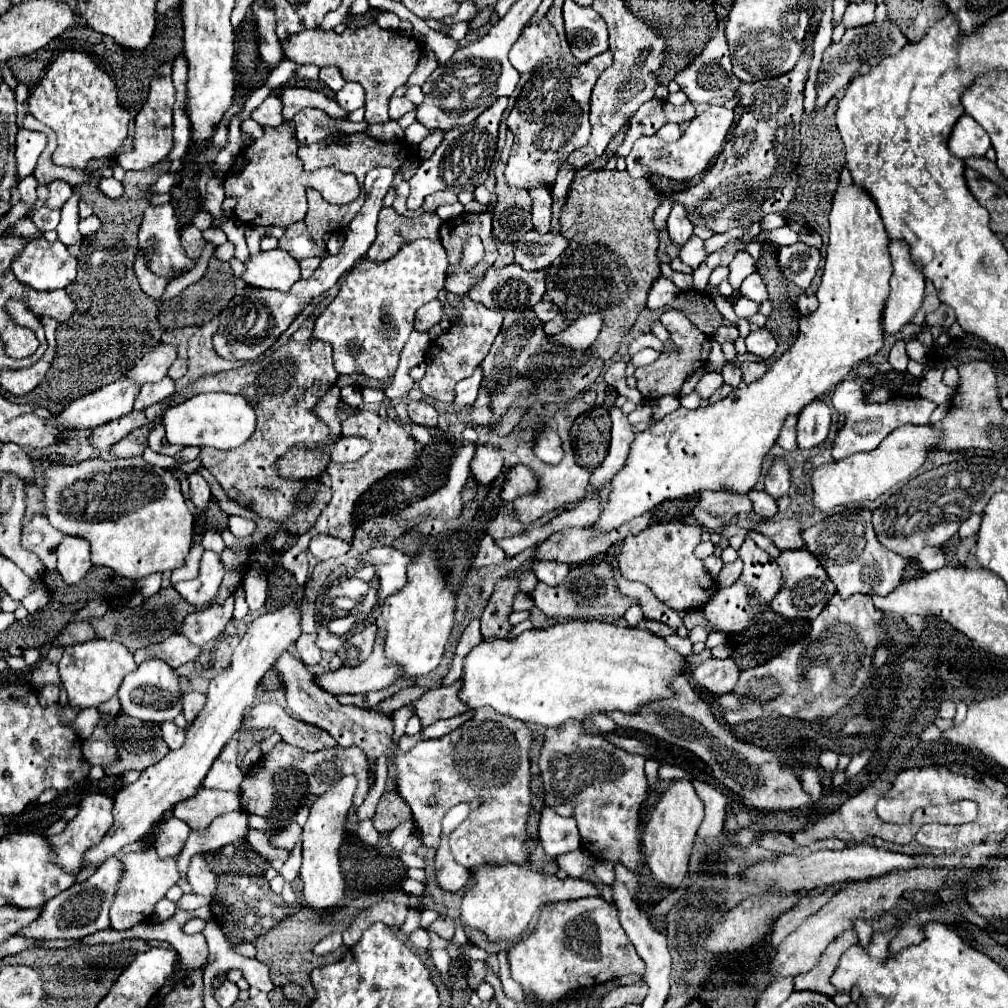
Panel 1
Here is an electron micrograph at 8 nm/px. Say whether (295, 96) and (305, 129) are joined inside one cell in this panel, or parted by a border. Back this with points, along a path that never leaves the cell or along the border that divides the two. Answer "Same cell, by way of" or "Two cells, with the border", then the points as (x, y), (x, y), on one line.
Two cells, with the border (292, 120), (296, 113), (308, 107), (321, 109), (335, 120)

